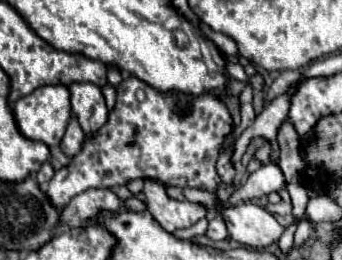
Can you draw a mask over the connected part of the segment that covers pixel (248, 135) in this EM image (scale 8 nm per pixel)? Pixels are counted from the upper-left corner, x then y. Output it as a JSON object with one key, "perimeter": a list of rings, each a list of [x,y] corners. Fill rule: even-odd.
{"perimeter":[[[290,86],[290,90],[282,96],[278,96],[276,100],[272,100],[264,110],[262,114],[256,116],[254,124],[248,126],[242,136],[236,140],[236,150],[232,154],[232,162],[238,162],[242,158],[242,154],[246,152],[248,144],[252,138],[266,138],[270,142],[270,160],[276,162],[280,158],[280,146],[278,146],[278,130],[282,126],[282,122],[286,120],[286,110],[290,108],[290,96],[294,92],[294,86]]]}

